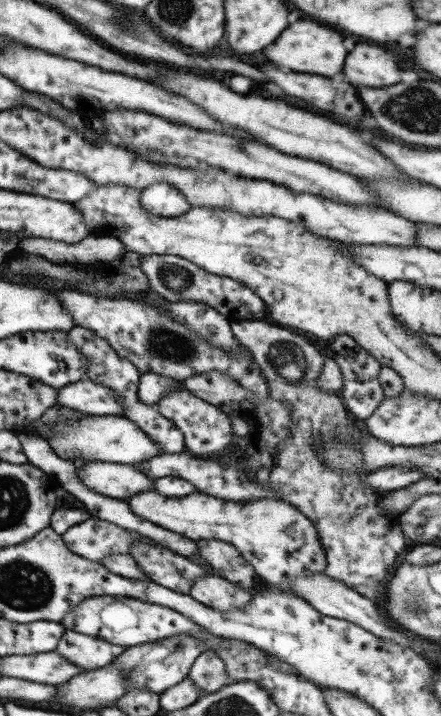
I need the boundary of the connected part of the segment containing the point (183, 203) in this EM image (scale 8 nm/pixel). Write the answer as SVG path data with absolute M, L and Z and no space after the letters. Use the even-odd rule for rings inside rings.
M152 182L141 190L139 204L149 214L163 218L181 216L191 207L185 197L166 182Z

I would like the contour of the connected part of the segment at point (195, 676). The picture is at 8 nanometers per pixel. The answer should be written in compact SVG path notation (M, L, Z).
M203 651L193 661L186 674L202 695L217 692L222 686L227 686L232 680L228 677L224 662L213 651Z

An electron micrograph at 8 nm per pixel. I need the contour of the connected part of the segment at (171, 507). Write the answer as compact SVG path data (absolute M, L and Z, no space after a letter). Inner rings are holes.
M147 489L126 498L129 510L154 526L189 540L219 540L234 546L267 586L282 586L295 577L325 570L325 553L316 528L294 506L279 499L233 501L207 496L199 491L181 498L161 496Z

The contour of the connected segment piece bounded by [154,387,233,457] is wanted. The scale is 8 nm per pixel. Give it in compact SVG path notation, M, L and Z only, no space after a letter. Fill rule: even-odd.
M184 387L169 391L154 406L160 416L170 420L182 432L184 447L187 448L188 452L191 452L191 455L211 456L213 452L219 452L233 442L229 417L221 412L219 407L193 396Z

